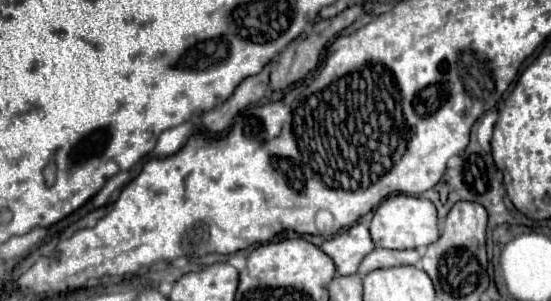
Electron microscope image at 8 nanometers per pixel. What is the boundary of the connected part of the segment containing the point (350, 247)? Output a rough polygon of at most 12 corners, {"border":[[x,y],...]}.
{"border":[[358,222],[326,240],[322,250],[346,276],[358,272],[374,250],[368,228]]}

